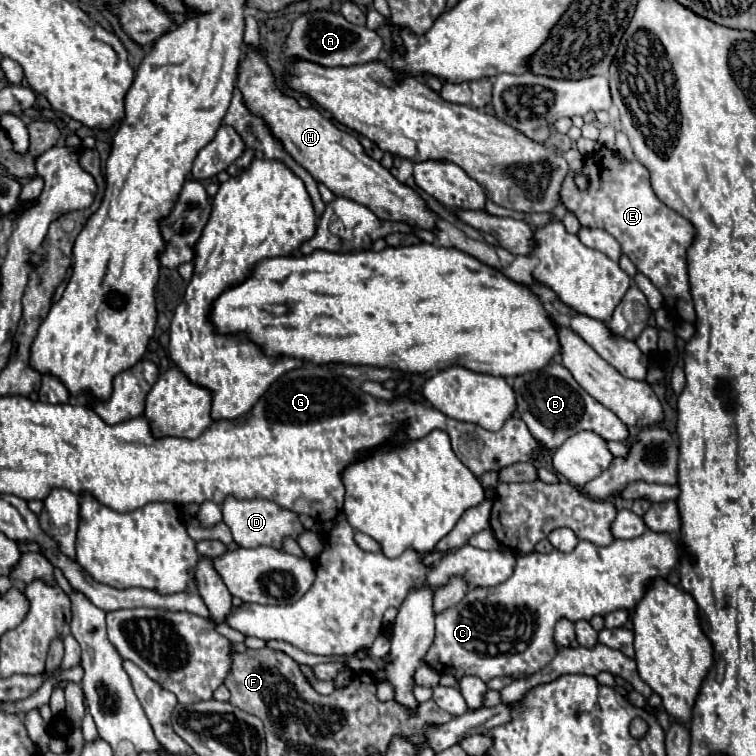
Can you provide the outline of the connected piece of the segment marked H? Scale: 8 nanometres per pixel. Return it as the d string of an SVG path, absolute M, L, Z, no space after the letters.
M251 53L243 57L239 65L237 85L243 93L243 101L247 103L247 107L267 121L285 151L291 153L297 163L301 163L319 183L329 187L335 195L353 199L369 207L379 219L403 221L407 225L417 225L427 231L435 229L439 217L427 207L421 195L413 187L397 181L381 163L367 157L361 151L361 143L357 141L357 137L339 131L317 109L301 109L295 99L285 97L277 89L267 63L261 61L261 53Z

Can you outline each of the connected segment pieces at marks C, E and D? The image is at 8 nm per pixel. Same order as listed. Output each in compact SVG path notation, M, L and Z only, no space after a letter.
M651 529L631 541L615 539L607 547L599 547L589 541L579 541L571 553L561 553L553 549L551 553L533 551L527 555L519 555L515 571L505 583L495 587L469 589L467 595L455 607L449 607L447 611L437 615L437 635L431 649L427 651L425 661L437 673L451 673L455 675L455 679L461 679L463 675L475 675L483 681L489 681L491 677L499 675L509 675L515 679L529 677L553 661L553 627L559 619L565 617L573 623L579 619L591 621L591 617L595 615L605 617L607 613L617 609L635 609L635 605L647 593L651 581L667 579L671 569L679 565L683 555L685 549L681 541L669 537L667 533L655 533Z
M601 147L595 155L585 157L581 173L587 179L587 189L583 191L575 183L575 173L567 173L563 181L559 197L565 209L579 219L581 227L603 229L611 233L621 245L623 255L627 255L635 263L637 271L661 291L665 297L665 307L675 317L693 323L695 309L687 275L687 249L695 239L691 221L657 199L651 187L649 171L637 159L627 161L615 151Z
M227 497L221 505L221 511L223 511L223 521L225 525L231 529L233 533L233 539L239 547L261 547L261 545L267 545L267 547L273 547L273 549L283 549L283 539L285 537L299 537L305 529L299 521L299 515L289 511L289 509L283 509L279 507L277 503L271 503L267 499L245 499L245 501L239 501L235 497Z

